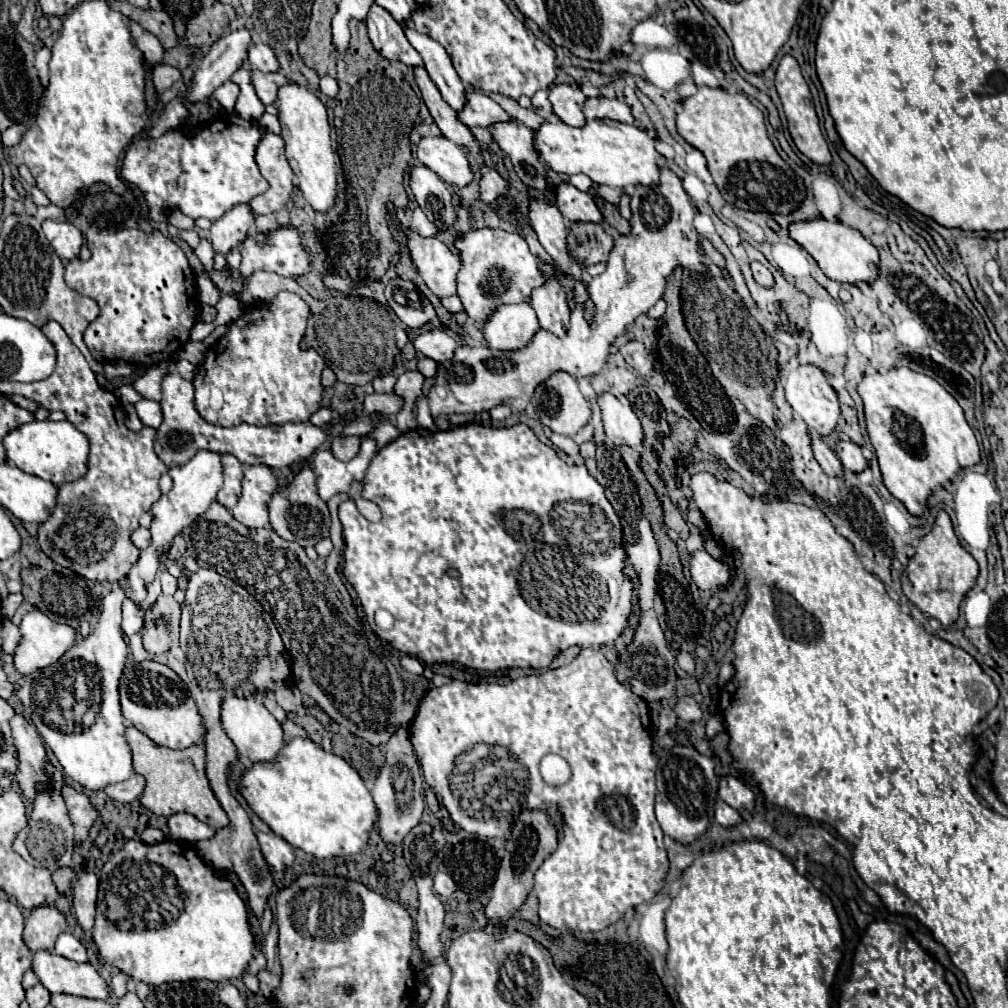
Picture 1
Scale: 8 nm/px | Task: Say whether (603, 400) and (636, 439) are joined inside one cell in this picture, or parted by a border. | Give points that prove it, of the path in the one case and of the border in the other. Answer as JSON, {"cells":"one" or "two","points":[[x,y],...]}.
{"cells":"one","points":[[622,418]]}

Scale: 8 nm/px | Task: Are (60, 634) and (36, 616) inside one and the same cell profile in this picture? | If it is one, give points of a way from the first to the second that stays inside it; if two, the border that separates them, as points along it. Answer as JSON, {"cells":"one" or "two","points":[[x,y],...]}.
{"cells":"one","points":[[47,631]]}

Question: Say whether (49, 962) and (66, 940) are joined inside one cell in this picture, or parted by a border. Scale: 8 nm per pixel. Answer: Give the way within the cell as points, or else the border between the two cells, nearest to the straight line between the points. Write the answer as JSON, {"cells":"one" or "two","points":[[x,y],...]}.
{"cells":"two","points":[[54,952],[56,953],[56,955],[66,957],[66,959],[71,959],[76,963],[82,964],[88,961]]}

